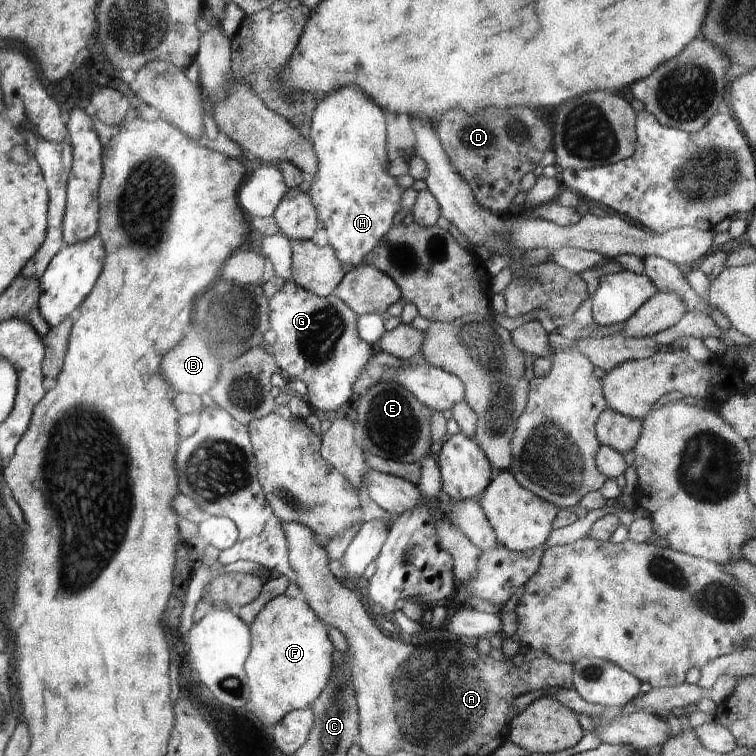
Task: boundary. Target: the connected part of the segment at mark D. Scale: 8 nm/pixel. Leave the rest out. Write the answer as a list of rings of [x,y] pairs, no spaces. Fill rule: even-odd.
[[[490,108],[476,116],[468,116],[460,110],[450,110],[439,120],[436,135],[440,138],[441,147],[458,170],[460,177],[473,191],[479,205],[491,213],[505,216],[510,204],[513,204],[512,200],[517,193],[521,192],[522,177],[537,167],[544,152],[552,146],[553,132],[549,126],[536,115],[536,112],[528,108],[506,108],[506,110]]]

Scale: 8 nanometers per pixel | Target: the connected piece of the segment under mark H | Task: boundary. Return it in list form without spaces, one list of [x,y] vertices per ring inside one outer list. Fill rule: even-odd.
[[[348,86],[332,96],[320,95],[316,102],[316,108],[314,108],[314,113],[311,119],[311,130],[310,139],[311,144],[314,148],[317,160],[318,160],[318,170],[316,176],[311,178],[312,190],[311,190],[311,200],[314,202],[314,207],[316,208],[319,220],[324,222],[324,227],[328,233],[328,239],[330,241],[329,246],[332,246],[336,258],[340,260],[340,263],[346,268],[352,268],[354,266],[359,266],[365,264],[366,255],[369,252],[373,252],[378,246],[378,242],[384,238],[384,234],[388,233],[388,230],[394,225],[394,216],[402,209],[401,198],[402,193],[405,191],[396,182],[396,177],[390,176],[386,168],[388,168],[388,156],[387,156],[387,123],[386,123],[386,113],[382,111],[382,108],[378,108],[374,102],[370,102],[368,96],[364,96],[360,90],[356,90],[354,86]]]

